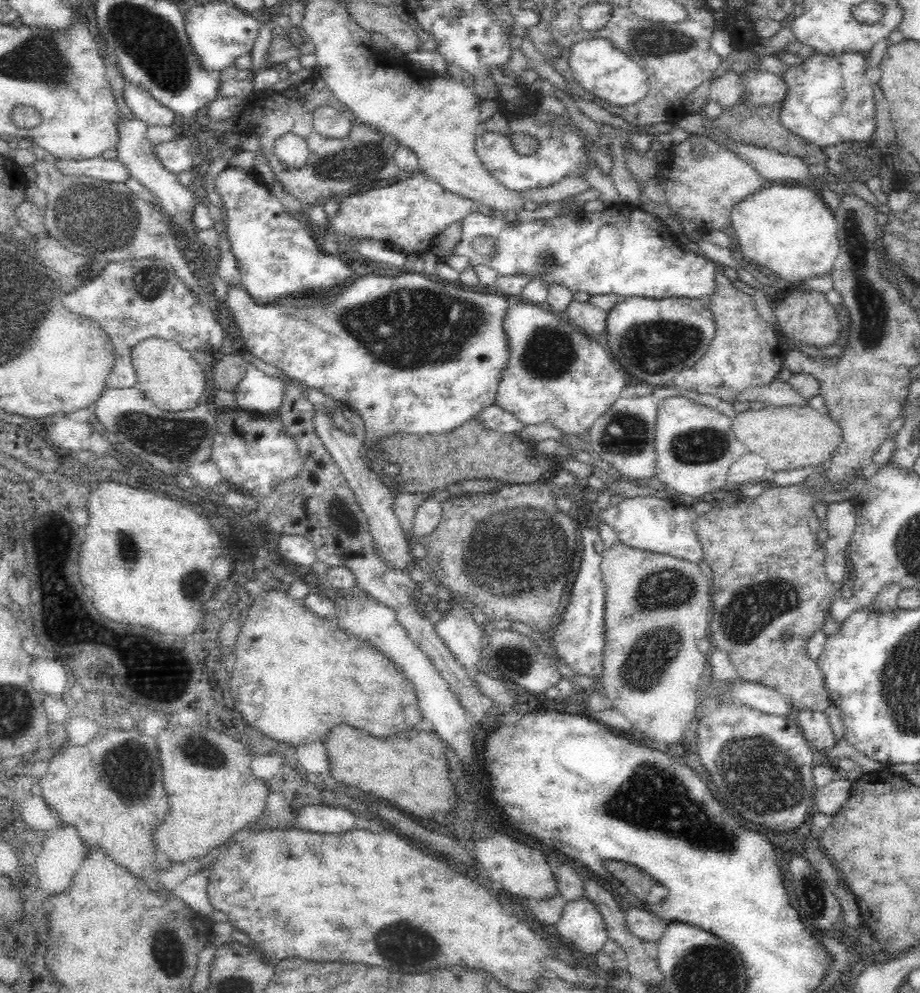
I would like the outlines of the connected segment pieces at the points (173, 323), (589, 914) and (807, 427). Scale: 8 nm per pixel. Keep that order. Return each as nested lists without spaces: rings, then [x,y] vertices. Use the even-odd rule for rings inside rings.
[[[120,258],[109,261],[100,274],[70,292],[64,298],[73,313],[94,319],[110,337],[115,348],[115,363],[107,378],[108,388],[137,386],[137,376],[130,358],[130,347],[152,336],[177,342],[205,368],[211,366],[222,346],[224,331],[213,308],[198,299],[178,278],[174,267],[162,259]]]
[[[585,896],[567,901],[555,926],[568,944],[578,948],[579,956],[593,956],[609,938],[601,910]]]
[[[809,405],[749,408],[731,419],[731,427],[738,441],[746,445],[748,453],[762,456],[767,462],[767,468],[774,472],[826,465],[842,441],[838,423],[823,411],[816,411]]]

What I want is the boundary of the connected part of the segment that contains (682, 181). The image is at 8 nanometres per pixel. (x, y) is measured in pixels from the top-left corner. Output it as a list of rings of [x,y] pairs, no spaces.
[[[688,133],[684,142],[665,149],[666,155],[658,163],[656,178],[665,190],[669,208],[694,222],[702,232],[727,230],[732,209],[746,196],[772,184],[736,152],[704,135]]]

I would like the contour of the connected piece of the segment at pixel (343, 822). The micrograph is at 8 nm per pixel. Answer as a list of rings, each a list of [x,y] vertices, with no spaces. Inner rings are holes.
[[[305,806],[297,812],[295,819],[298,829],[322,834],[340,834],[357,828],[354,812],[344,806]]]

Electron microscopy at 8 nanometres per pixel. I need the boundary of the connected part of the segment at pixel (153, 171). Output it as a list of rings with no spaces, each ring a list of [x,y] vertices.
[[[118,110],[116,125],[118,125],[118,142],[115,147],[118,151],[117,160],[126,167],[129,176],[139,180],[141,184],[153,192],[155,198],[161,202],[161,210],[166,214],[170,214],[174,222],[181,224],[184,232],[190,236],[191,240],[194,240],[192,248],[195,251],[198,250],[203,244],[197,239],[196,233],[198,230],[192,225],[192,221],[188,219],[190,212],[194,210],[194,188],[186,188],[180,185],[177,175],[166,170],[164,165],[160,163],[160,159],[156,156],[154,144],[148,141],[146,135],[148,125],[143,120],[134,118],[134,116],[128,118]]]

